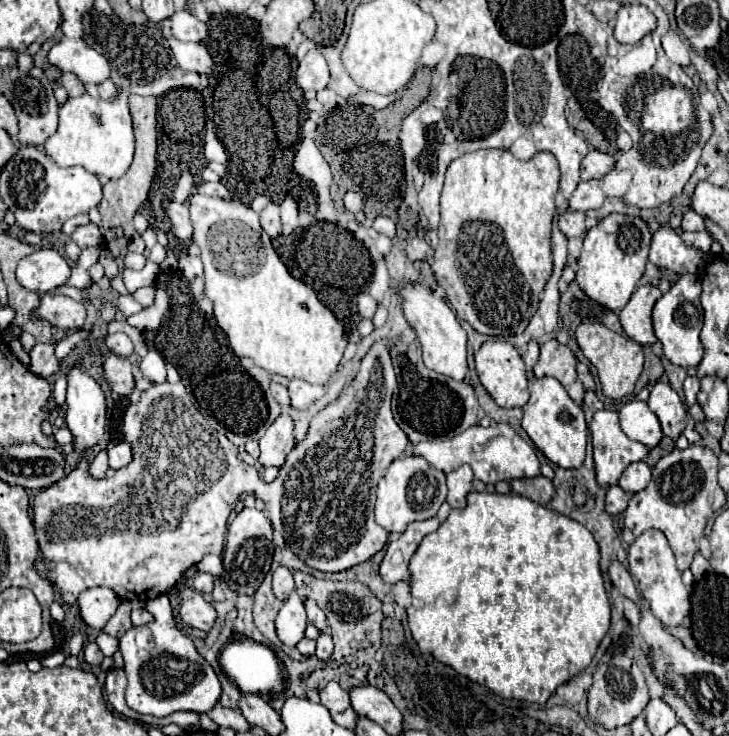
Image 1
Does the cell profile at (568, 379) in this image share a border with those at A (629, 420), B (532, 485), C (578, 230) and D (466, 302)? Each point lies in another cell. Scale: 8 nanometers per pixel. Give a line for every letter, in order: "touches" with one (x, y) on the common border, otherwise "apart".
A: apart
B: apart
C: apart
D: apart

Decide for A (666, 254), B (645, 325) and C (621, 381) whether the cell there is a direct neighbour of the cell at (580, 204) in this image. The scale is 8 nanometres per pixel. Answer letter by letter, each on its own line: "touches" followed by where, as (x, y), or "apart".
A: apart
B: apart
C: apart

